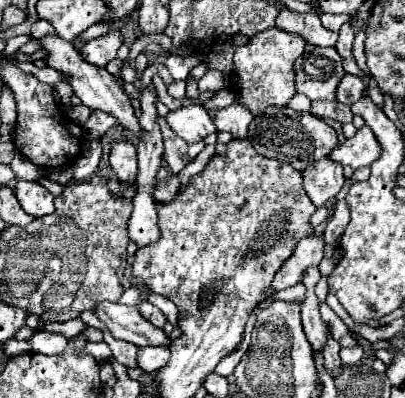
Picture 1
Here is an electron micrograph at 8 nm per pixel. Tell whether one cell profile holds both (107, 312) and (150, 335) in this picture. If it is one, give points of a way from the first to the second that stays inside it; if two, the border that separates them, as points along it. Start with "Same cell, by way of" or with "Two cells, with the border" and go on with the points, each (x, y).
Same cell, by way of (138, 329)

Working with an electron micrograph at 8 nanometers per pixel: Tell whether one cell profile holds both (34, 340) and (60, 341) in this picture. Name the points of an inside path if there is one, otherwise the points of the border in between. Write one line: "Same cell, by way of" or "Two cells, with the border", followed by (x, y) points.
Same cell, by way of (47, 344)

